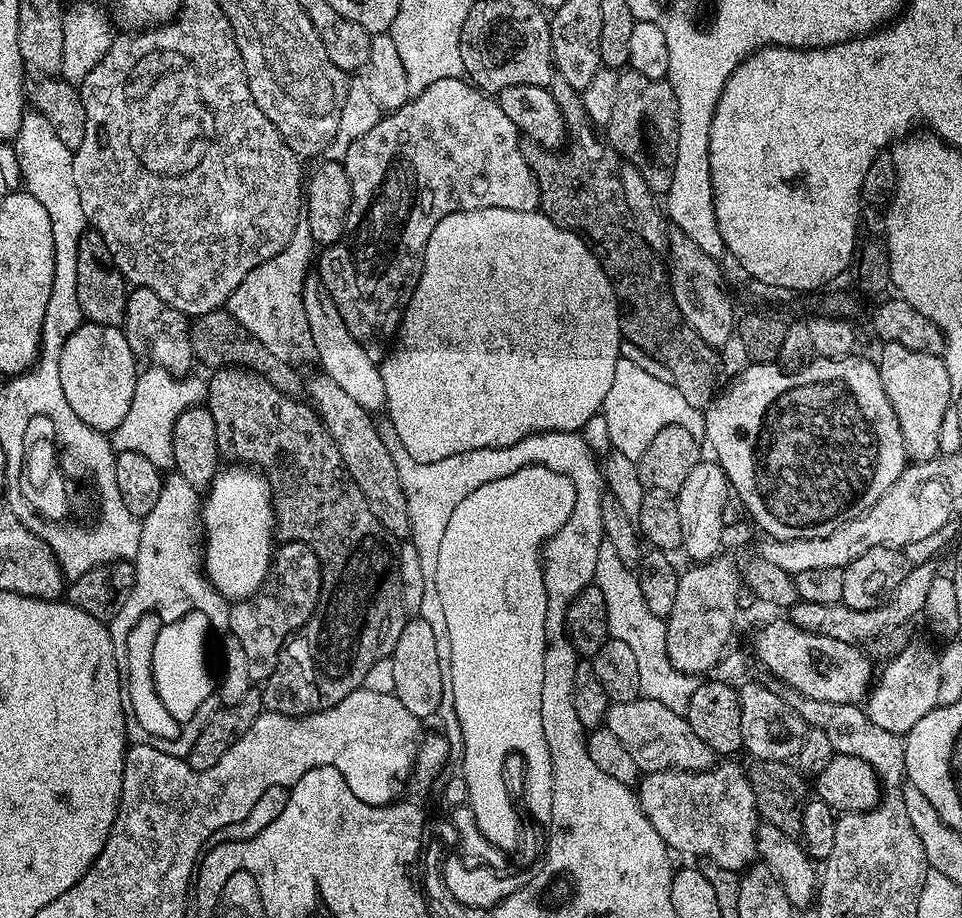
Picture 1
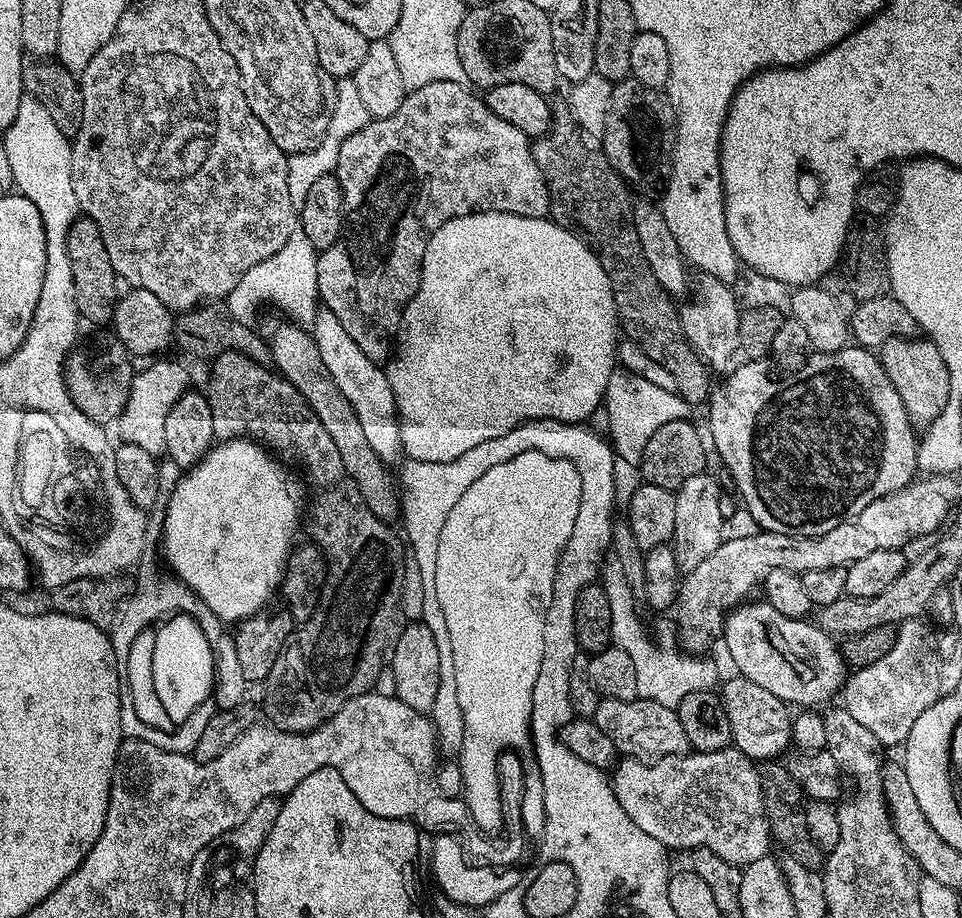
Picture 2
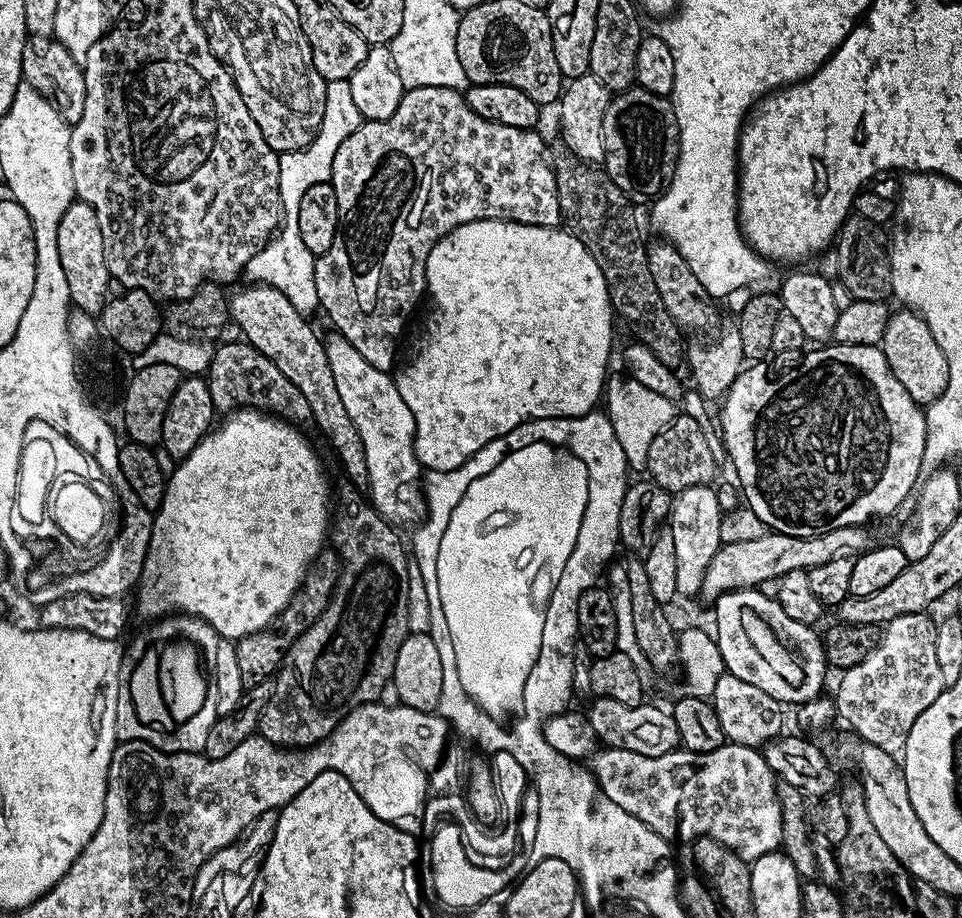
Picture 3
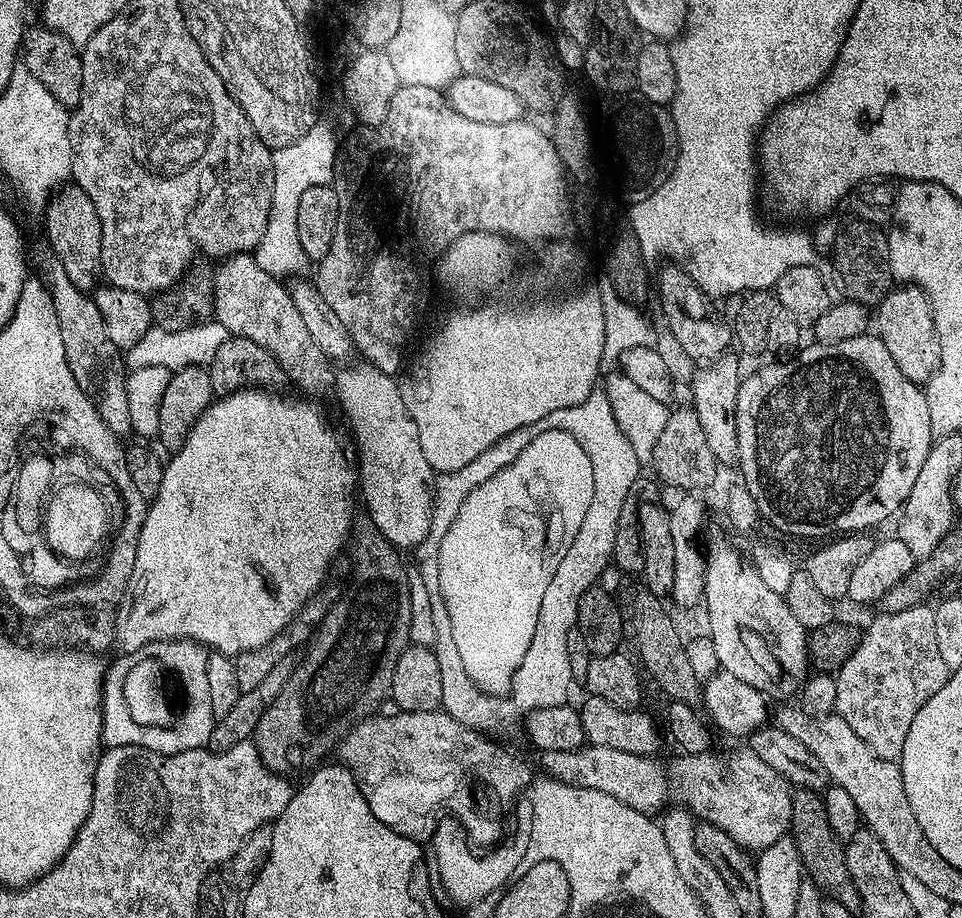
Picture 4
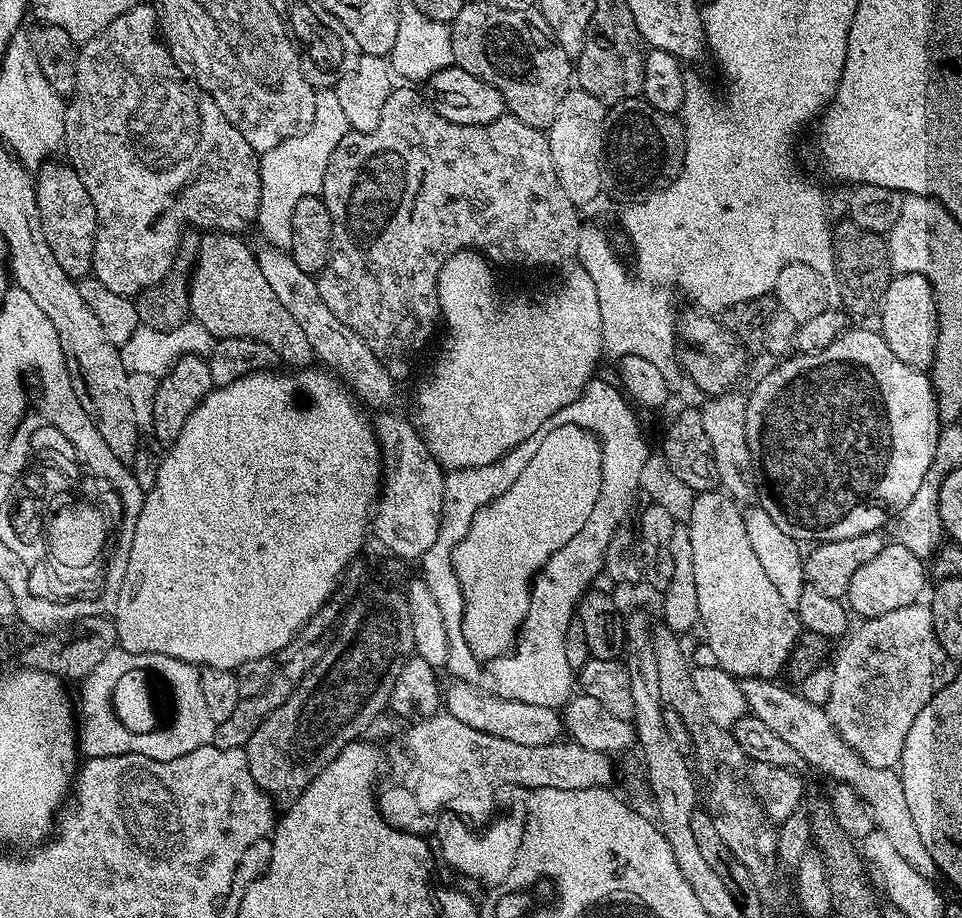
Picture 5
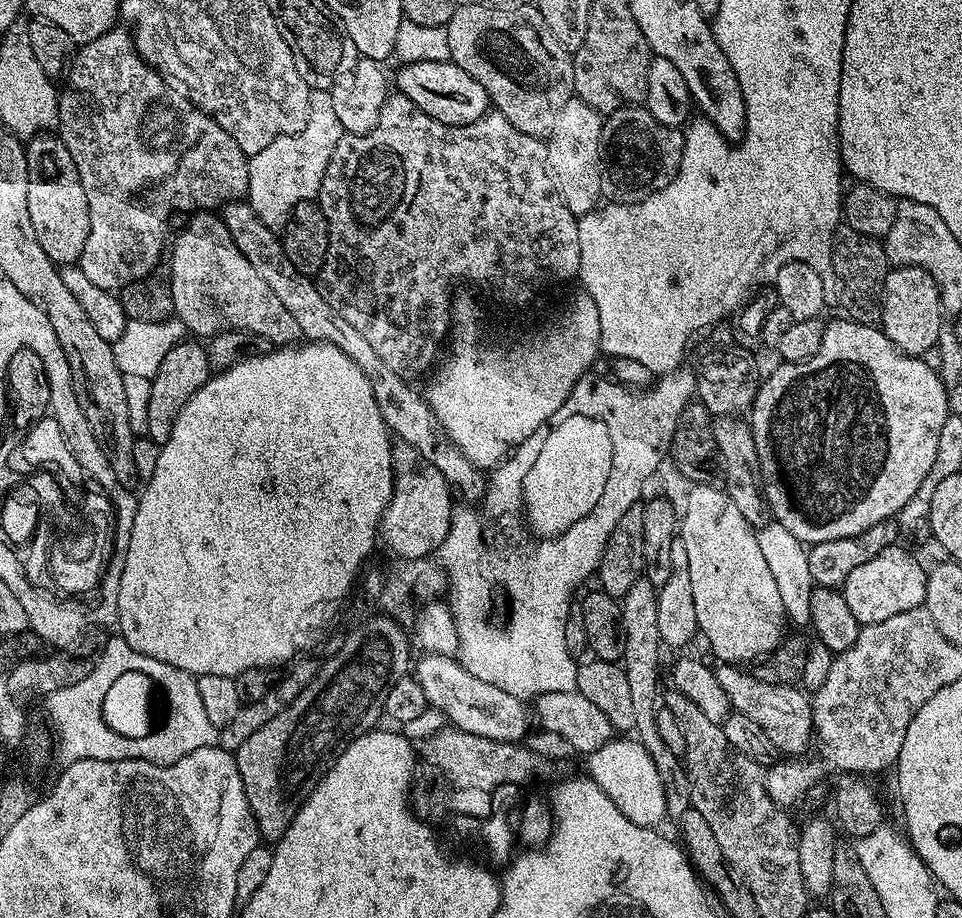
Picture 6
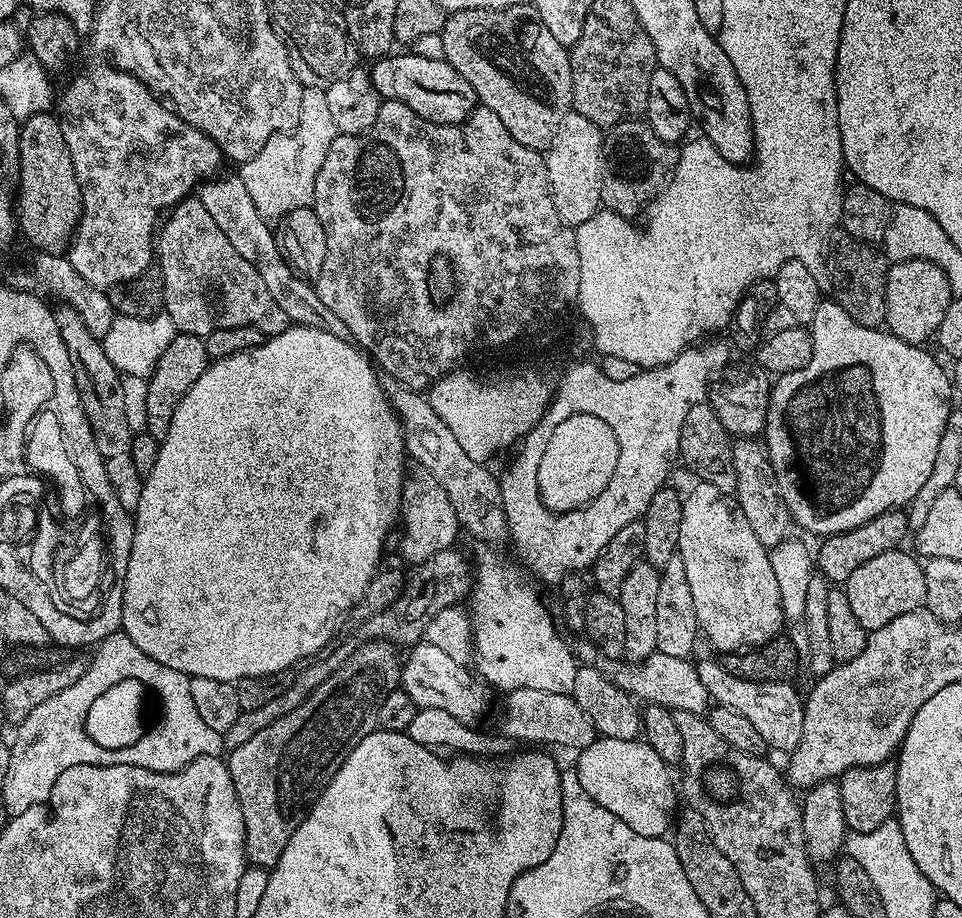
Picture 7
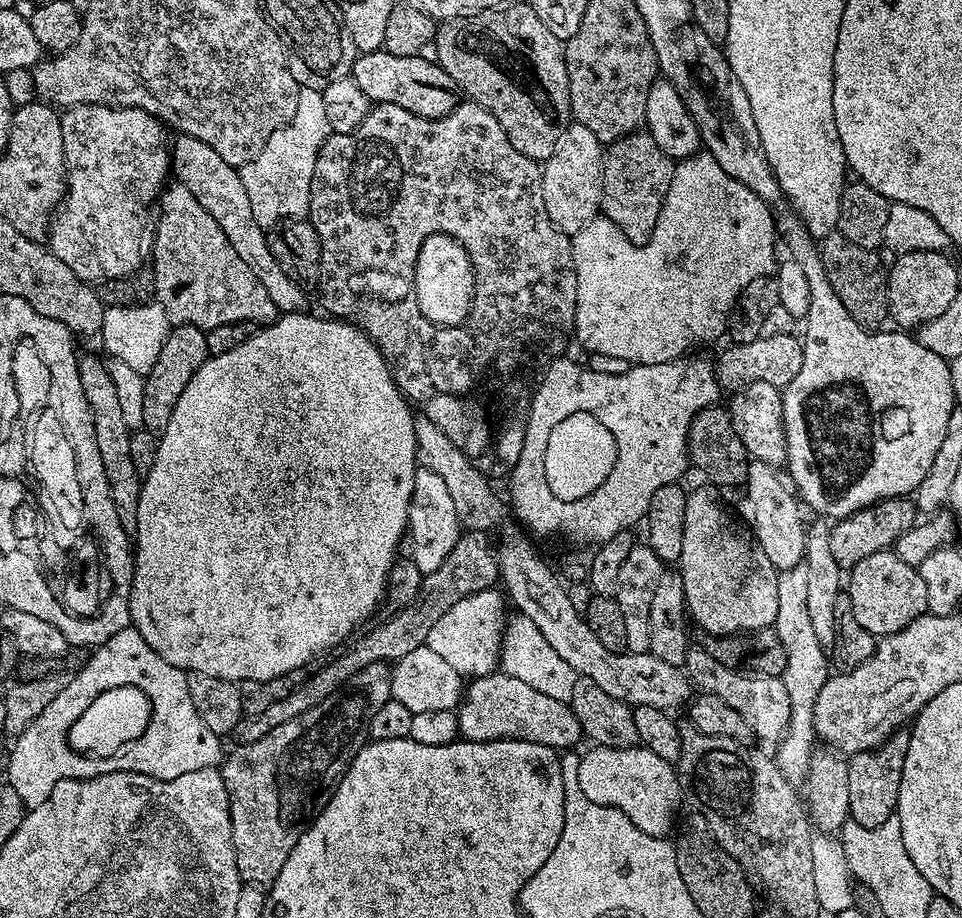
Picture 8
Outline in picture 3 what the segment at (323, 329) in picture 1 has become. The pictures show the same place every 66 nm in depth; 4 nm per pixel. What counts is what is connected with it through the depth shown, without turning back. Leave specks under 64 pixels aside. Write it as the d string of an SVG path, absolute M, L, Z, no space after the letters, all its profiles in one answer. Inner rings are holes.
M332 334L332 337L327 337L324 349L326 358L330 358L330 371L346 406L346 414L350 414L350 422L354 422L358 429L362 450L366 450L367 499L376 513L397 529L411 529L421 524L428 512L428 503L424 497L422 469L414 450L416 427L410 406L406 406L402 394L398 394L395 379L389 373L370 366L370 362L366 362L366 358L362 358L344 336Z

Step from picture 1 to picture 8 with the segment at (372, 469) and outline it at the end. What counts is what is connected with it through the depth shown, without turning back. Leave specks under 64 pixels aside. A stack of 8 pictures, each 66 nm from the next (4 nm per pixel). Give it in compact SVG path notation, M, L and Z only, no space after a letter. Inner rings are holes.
M172 182L161 191L158 208L159 204L160 213L154 216L156 233L150 236L150 267L156 287L154 300L168 315L169 325L189 324L207 330L234 322L273 324L278 313L266 286L238 258L226 234L222 234L222 226L202 210L202 202L186 186Z

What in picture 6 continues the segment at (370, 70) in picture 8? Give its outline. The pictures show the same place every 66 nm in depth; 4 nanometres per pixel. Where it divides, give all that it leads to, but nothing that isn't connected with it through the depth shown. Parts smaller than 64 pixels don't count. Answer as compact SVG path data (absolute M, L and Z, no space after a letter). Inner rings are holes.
M451 59L438 62L414 62L404 64L401 72L394 76L394 88L399 95L410 98L418 110L430 114L443 124L462 126L470 122L478 122L490 110L490 101L486 90L482 90L479 82L474 82L462 66L452 63Z

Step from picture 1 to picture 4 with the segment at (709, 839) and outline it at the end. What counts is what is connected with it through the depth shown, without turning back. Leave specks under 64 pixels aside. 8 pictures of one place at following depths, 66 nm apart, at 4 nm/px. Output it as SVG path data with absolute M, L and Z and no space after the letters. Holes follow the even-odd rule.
M588 744L578 750L546 752L543 753L542 759L544 759L543 771L552 779L561 780L564 784L575 788L602 790L602 794L610 794L610 798L618 798L618 802L639 812L656 814L656 811L659 813L669 803L668 772L652 756L626 754L626 750ZM741 750L729 760L720 756L679 757L676 764L676 796L697 821L718 826L745 850L761 850L787 837L792 827L793 785L770 770L762 758Z

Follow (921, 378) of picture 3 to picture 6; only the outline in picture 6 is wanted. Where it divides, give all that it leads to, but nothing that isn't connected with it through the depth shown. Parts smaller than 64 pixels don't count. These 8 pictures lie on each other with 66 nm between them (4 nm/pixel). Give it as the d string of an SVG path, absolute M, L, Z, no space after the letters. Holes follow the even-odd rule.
M901 264L886 274L886 286L880 303L879 327L907 356L927 357L937 347L941 332L945 331L946 313L940 305L940 291L934 278L918 266Z

